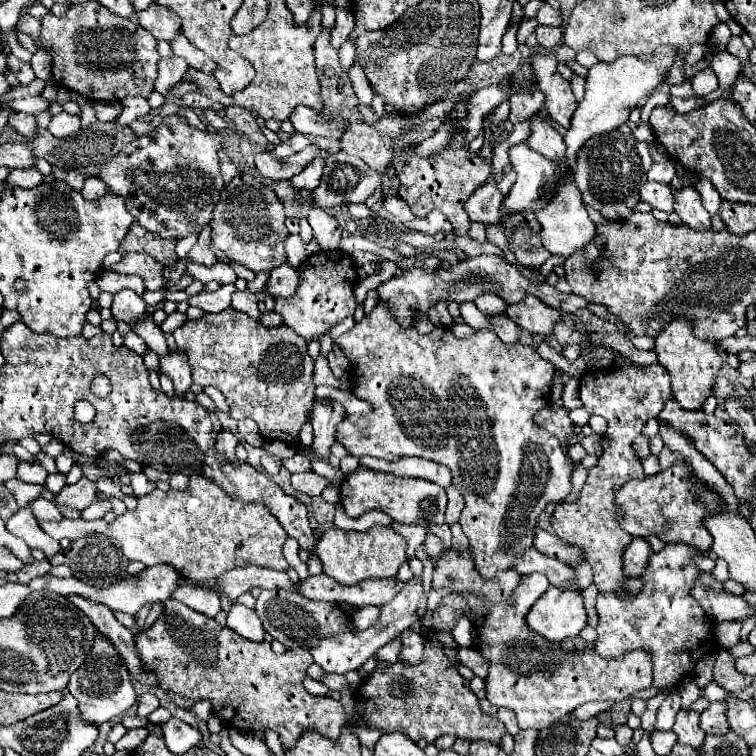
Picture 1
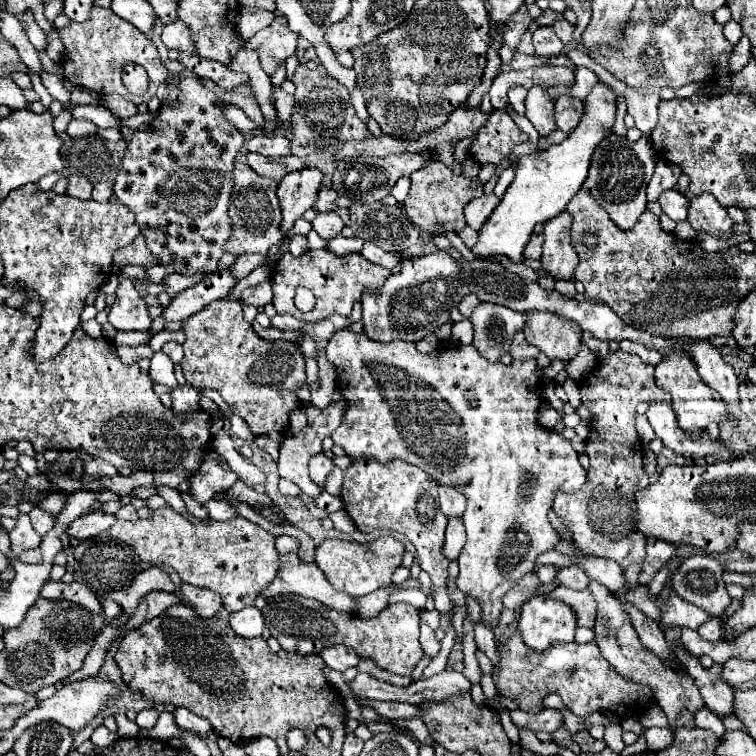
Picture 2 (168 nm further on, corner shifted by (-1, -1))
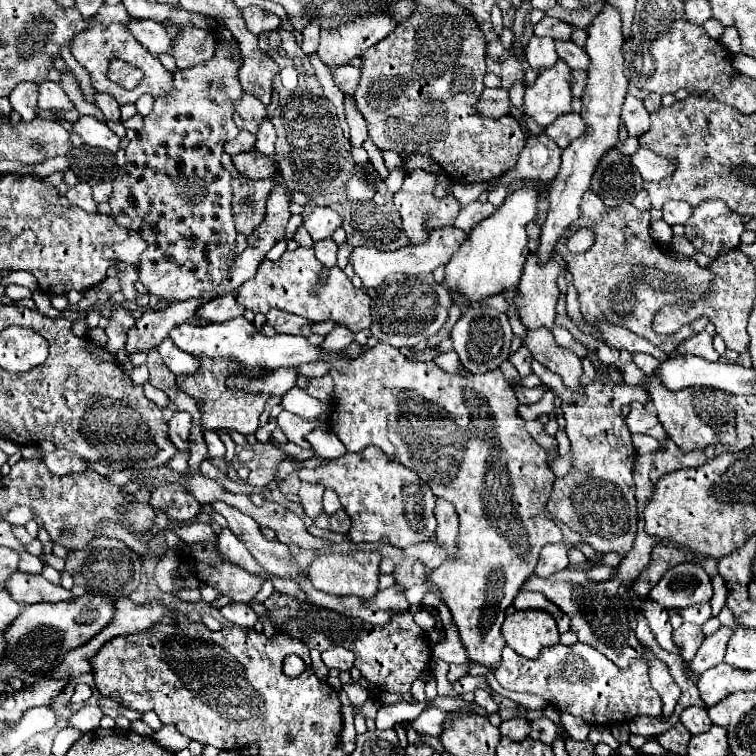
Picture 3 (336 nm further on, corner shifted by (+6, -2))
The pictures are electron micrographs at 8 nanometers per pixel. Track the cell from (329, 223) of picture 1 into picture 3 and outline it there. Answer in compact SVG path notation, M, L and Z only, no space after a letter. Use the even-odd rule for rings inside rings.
M317 207L303 223L303 227L309 231L313 241L321 241L321 239L331 237L339 225L341 225L339 213L329 207Z

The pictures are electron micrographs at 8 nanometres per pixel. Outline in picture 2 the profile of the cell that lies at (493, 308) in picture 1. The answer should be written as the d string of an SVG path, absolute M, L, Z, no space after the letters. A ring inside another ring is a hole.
M482 302L470 316L474 326L474 340L472 344L484 358L490 362L498 362L502 354L510 350L512 338L516 332L524 328L524 314L508 310L506 306L496 306Z

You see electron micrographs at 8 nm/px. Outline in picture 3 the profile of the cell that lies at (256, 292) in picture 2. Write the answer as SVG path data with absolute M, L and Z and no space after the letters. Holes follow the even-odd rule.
M225 293L209 303L205 303L205 307L201 307L201 311L197 311L199 317L205 317L209 321L215 321L215 323L223 323L223 321L229 321L233 317L239 317L243 315L245 307L241 307L237 303L237 295L233 293Z

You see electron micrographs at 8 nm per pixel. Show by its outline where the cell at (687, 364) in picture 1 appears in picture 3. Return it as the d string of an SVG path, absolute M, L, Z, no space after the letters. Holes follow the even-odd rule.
M653 375L647 383L647 391L653 399L653 405L657 409L657 417L669 437L675 441L675 445L681 451L695 451L705 449L707 445L723 443L723 445L735 445L737 443L737 431L735 431L735 411L733 401L729 395L717 389L695 389L687 387L681 391L667 389L657 375Z

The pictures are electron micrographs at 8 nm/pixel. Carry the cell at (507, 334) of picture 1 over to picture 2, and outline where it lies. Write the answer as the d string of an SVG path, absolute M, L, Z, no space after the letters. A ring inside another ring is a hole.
M518 332L512 340L512 346L510 346L510 356L514 360L528 360L528 358L536 358L540 350L536 350L536 346L530 346L524 338L522 332Z

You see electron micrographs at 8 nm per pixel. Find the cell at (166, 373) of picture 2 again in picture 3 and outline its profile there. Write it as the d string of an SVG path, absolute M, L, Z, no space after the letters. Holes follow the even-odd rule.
M149 381L143 385L143 389L145 389L145 395L147 395L147 399L151 399L157 407L165 407L167 405L167 395L163 393L163 391L159 391L159 389L155 389Z

